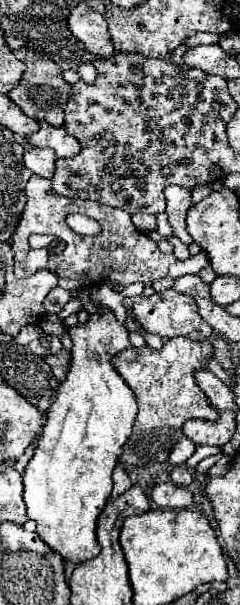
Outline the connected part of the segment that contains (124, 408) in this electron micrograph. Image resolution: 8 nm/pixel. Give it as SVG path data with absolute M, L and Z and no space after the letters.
M98 304L98 310L90 316L90 320L70 328L68 334L72 338L68 374L46 412L44 430L36 442L34 456L24 470L24 502L28 506L28 518L36 520L38 524L36 532L40 538L64 560L78 564L100 552L96 540L96 518L112 492L112 472L122 456L122 446L132 432L138 404L130 386L112 366L112 358L118 352L130 348L128 330L116 320L114 312Z

